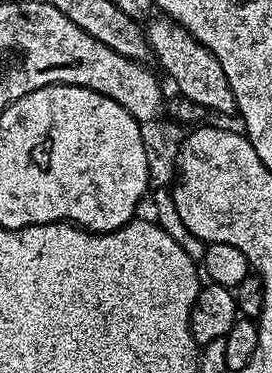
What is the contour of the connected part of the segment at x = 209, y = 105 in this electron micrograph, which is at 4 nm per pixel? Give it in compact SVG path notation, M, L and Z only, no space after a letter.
M156 16L149 25L146 24L145 32L148 37L150 52L157 59L172 81L177 85L176 90L196 104L203 105L206 111L213 113L236 112L237 102L231 92L230 81L223 73L223 67L218 59L189 31L179 25L169 16Z

